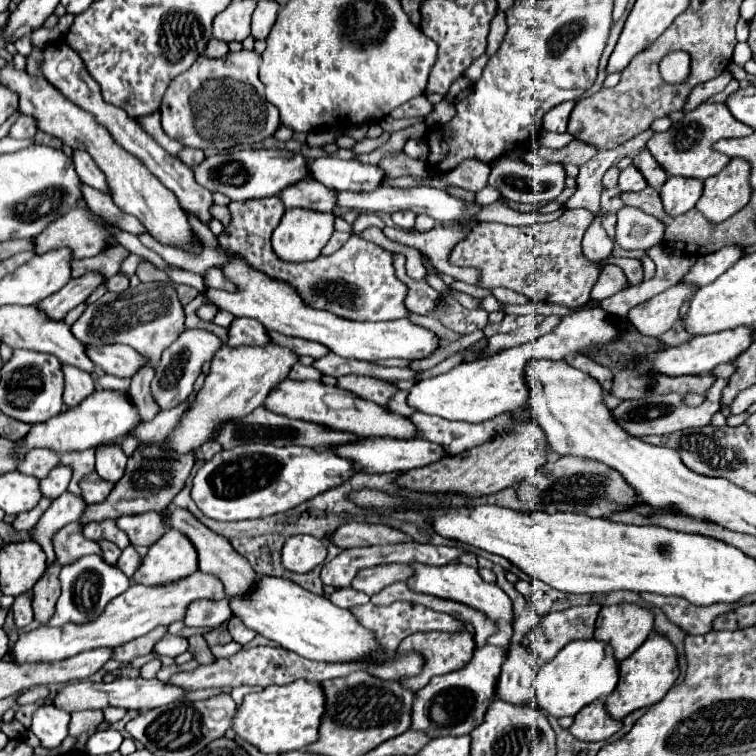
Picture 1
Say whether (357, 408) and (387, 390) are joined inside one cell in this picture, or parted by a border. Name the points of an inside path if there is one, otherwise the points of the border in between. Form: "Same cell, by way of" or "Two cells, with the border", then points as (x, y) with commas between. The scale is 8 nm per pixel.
Two cells, with the border (336, 386), (344, 389), (344, 391), (353, 393), (357, 398), (373, 401), (386, 408)

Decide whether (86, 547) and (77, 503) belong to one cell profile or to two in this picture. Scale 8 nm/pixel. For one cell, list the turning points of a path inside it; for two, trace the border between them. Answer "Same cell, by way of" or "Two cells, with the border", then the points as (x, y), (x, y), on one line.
Two cells, with the border (56, 560), (56, 554), (53, 550), (53, 536), (56, 535), (56, 533), (60, 531), (62, 527), (65, 527), (70, 523), (79, 521)

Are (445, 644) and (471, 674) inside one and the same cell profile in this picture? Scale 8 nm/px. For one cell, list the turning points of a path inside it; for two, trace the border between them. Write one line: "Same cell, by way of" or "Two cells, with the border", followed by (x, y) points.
Two cells, with the border (428, 685), (434, 677), (446, 675), (446, 673), (452, 673), (452, 671), (458, 671), (458, 669), (466, 667), (472, 660), (474, 651), (477, 648)

